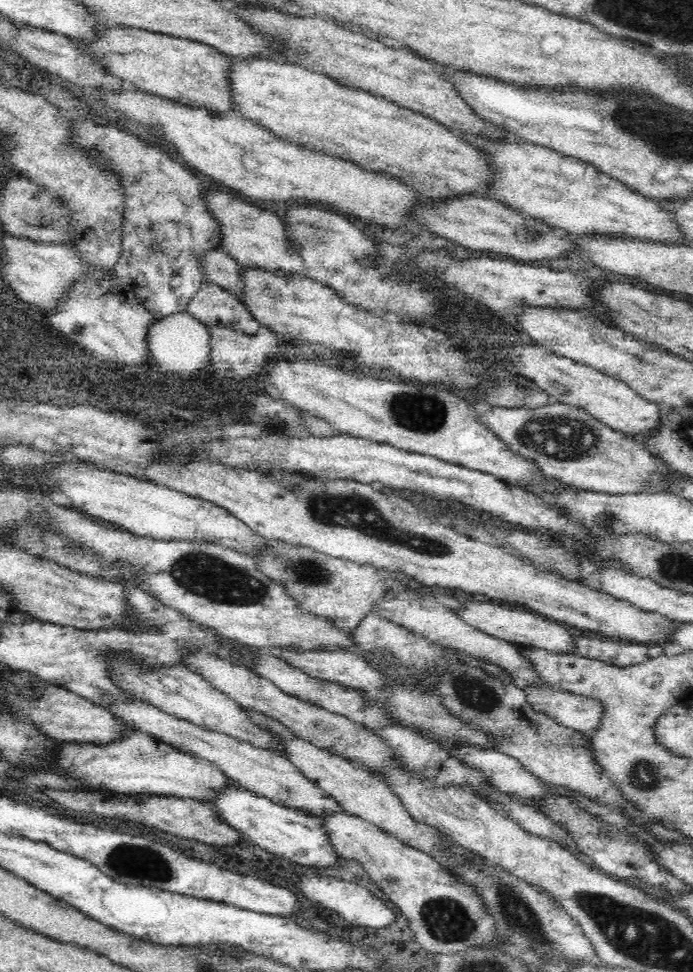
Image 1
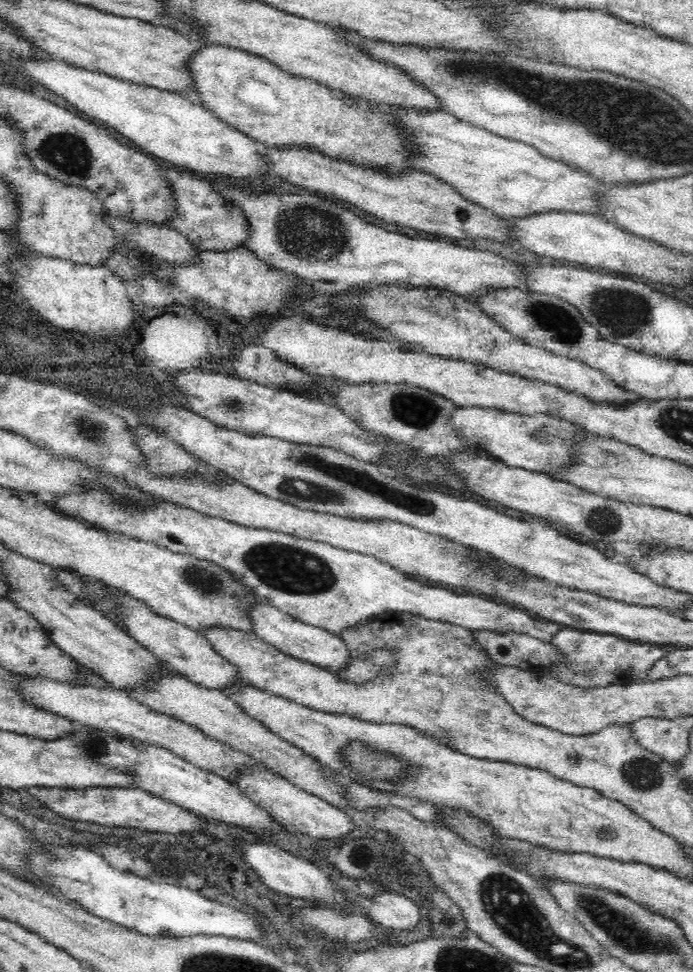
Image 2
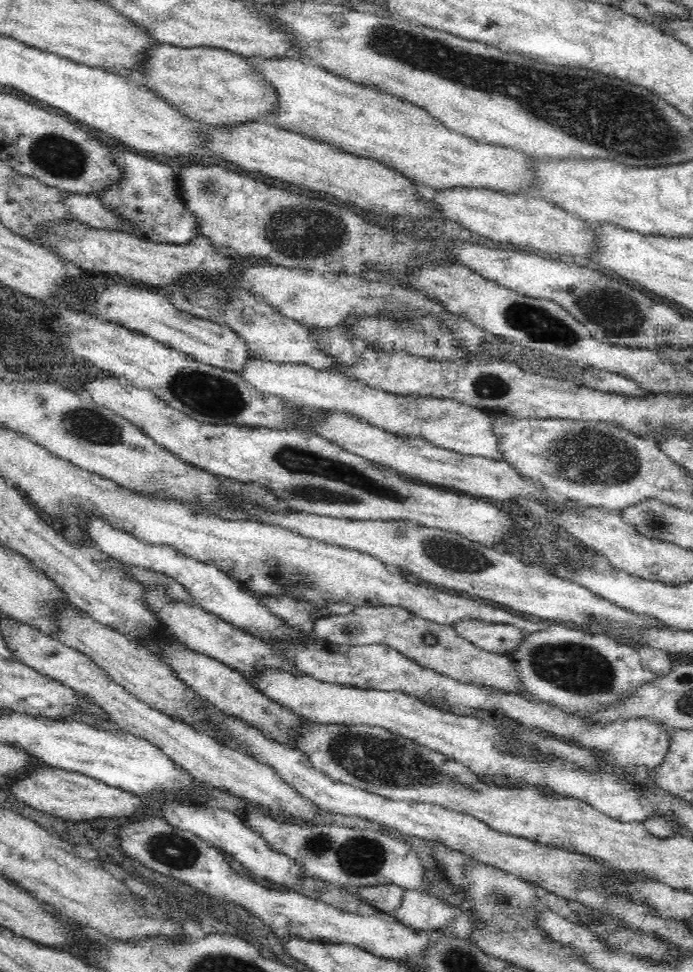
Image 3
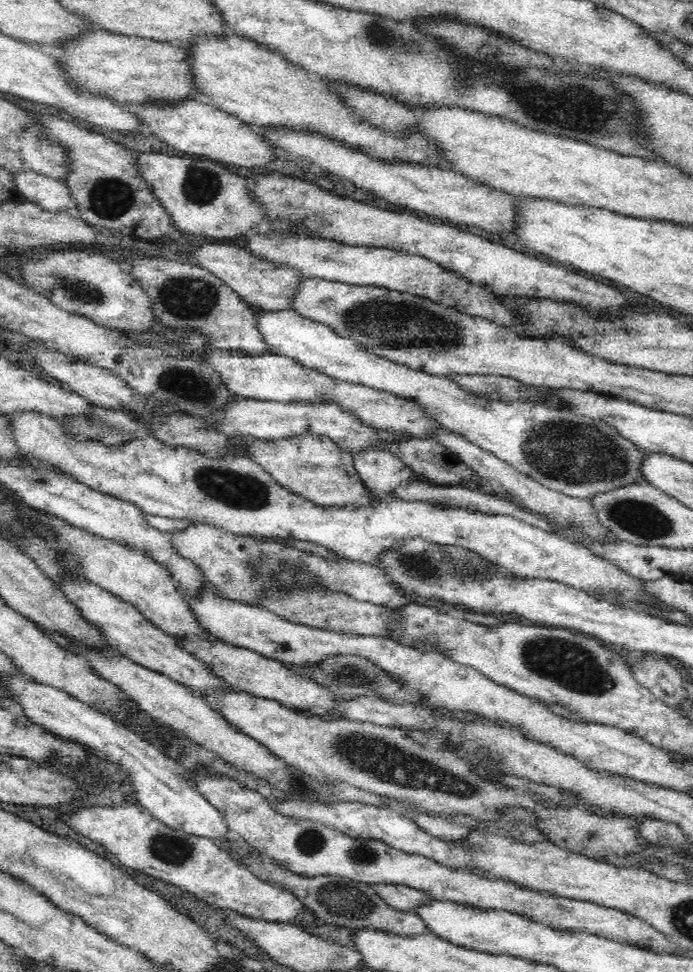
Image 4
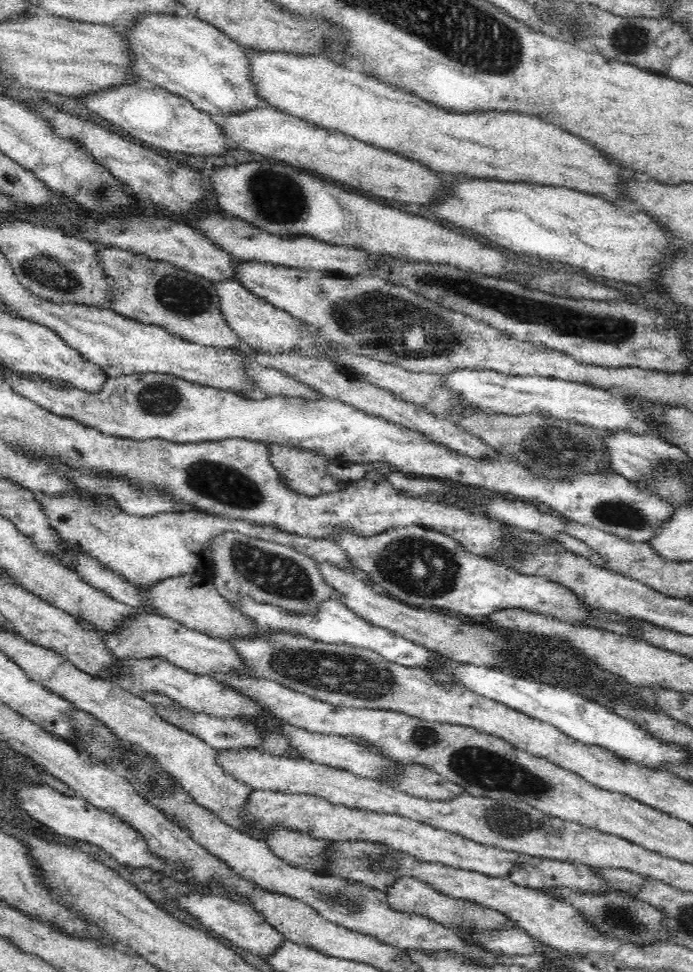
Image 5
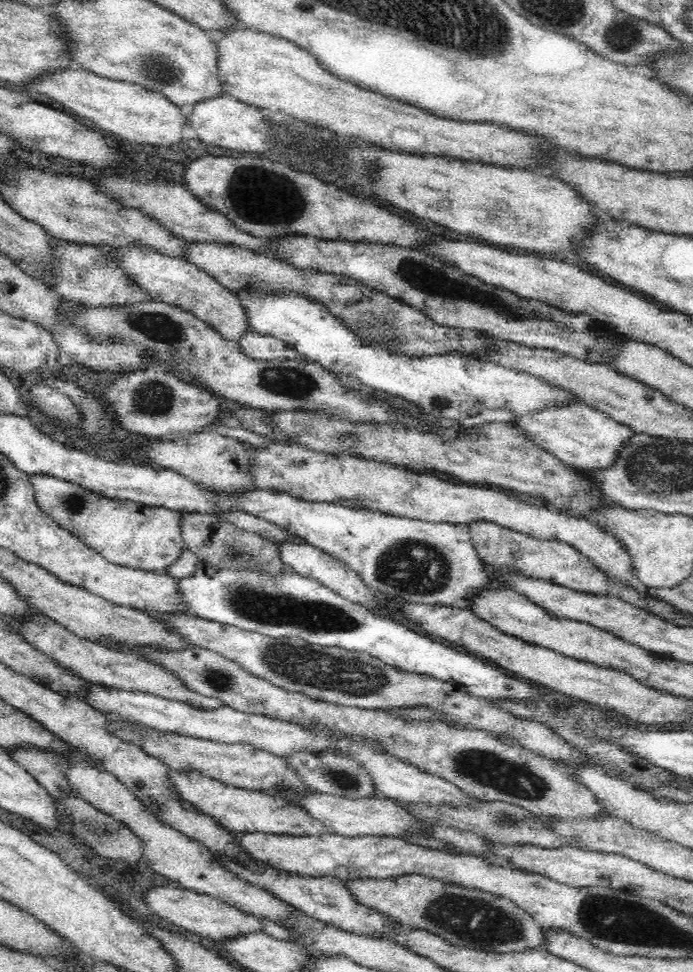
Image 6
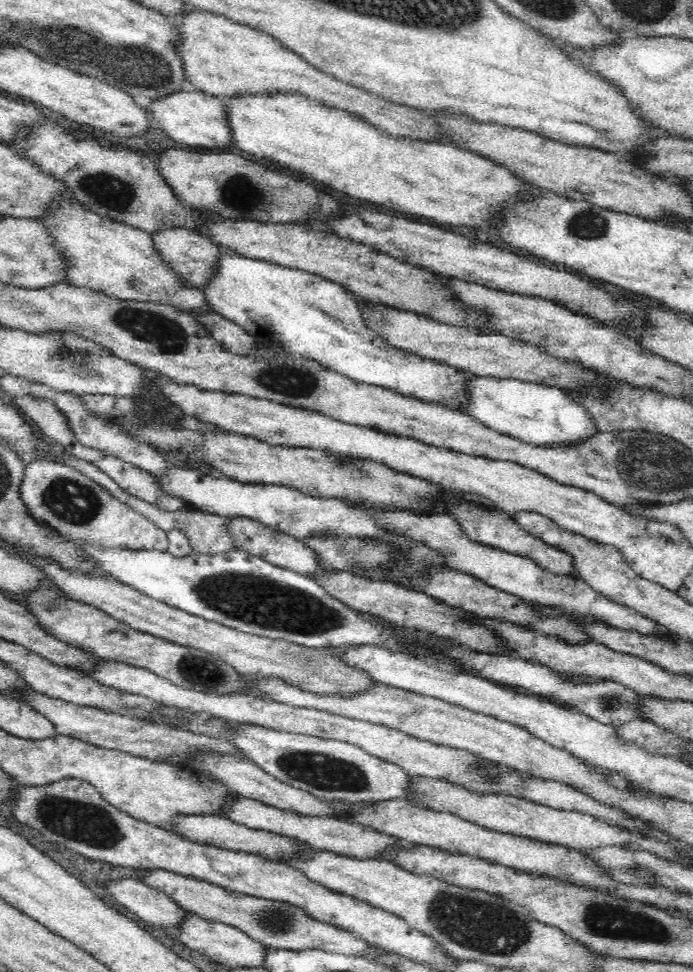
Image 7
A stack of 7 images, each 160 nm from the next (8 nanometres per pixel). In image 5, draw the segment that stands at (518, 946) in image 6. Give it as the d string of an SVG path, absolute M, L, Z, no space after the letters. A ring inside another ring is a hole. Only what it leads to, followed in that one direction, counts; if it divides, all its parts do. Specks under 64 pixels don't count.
M404 877L396 879L388 892L388 899L390 907L394 910L413 915L422 915L446 927L454 928L454 930L458 927L470 927L470 929L476 929L476 931L483 931L484 929L487 931L488 929L516 925L513 920L497 910L484 908L473 902L454 900L449 896L445 896L445 894L436 893L434 889L430 889L430 886L420 883L415 878Z

